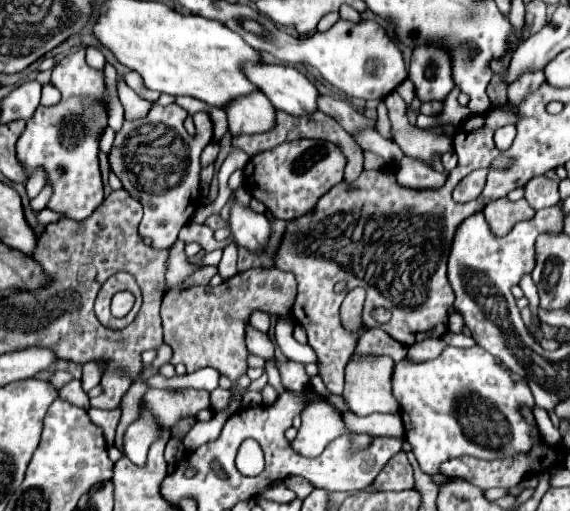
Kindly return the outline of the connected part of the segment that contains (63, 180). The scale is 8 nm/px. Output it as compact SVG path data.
M80 48L54 66L50 84L60 90L62 100L50 108L36 108L34 116L26 122L26 130L16 144L16 152L18 160L22 160L28 170L34 170L36 166L46 168L48 182L54 186L54 194L46 208L62 212L68 218L84 220L104 200L98 142L108 126L108 110L104 106L106 78L102 70L88 66L86 52Z

